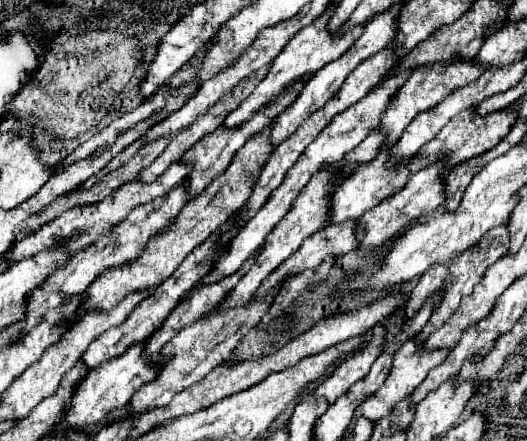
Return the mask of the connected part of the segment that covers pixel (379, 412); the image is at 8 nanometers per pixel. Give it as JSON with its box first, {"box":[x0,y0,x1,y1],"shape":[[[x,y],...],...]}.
{"box":[355,339,447,425],"shape":[[[415,339],[403,343],[403,347],[401,347],[401,349],[397,351],[397,355],[393,357],[393,367],[391,367],[389,377],[385,379],[385,383],[379,387],[377,393],[373,393],[365,403],[361,403],[361,405],[357,407],[355,419],[357,419],[357,417],[365,417],[365,419],[369,419],[373,425],[377,425],[377,421],[383,419],[383,417],[387,417],[387,415],[393,411],[393,407],[395,407],[401,399],[405,399],[407,395],[411,395],[413,389],[417,389],[417,385],[421,385],[421,381],[427,377],[427,373],[429,373],[433,367],[437,367],[441,361],[445,361],[445,357],[447,357],[445,351],[435,351],[435,353],[423,351],[421,345],[415,345]]]}

